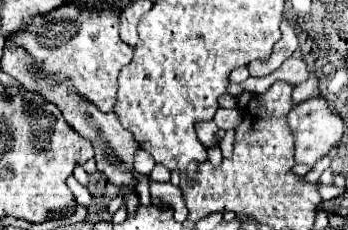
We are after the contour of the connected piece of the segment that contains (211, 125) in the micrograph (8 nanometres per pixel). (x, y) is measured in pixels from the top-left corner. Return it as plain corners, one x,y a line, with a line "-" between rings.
201,121
199,125
195,125
195,131
197,131
199,141
201,141
205,147
215,147
215,145
217,145
217,139
215,139
217,125
215,125
215,121

